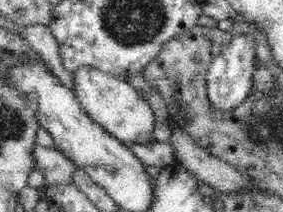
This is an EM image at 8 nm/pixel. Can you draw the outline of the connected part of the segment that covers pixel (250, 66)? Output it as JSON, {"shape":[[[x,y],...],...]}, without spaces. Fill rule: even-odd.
{"shape":[[[250,36],[233,38],[229,48],[220,56],[212,60],[210,64],[206,85],[207,98],[211,101],[211,107],[215,111],[227,112],[240,106],[251,95],[251,74],[255,70],[256,51],[254,41]]]}

